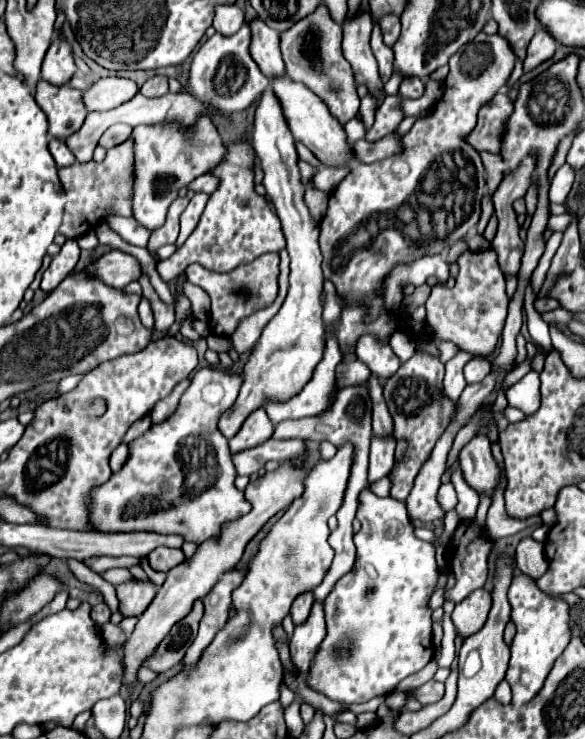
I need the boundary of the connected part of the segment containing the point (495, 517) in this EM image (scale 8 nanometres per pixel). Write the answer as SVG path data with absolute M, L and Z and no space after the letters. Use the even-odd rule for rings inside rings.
M500 485L500 491L494 493L496 499L492 499L492 505L488 509L488 519L486 519L486 531L488 531L488 537L492 541L498 541L502 537L508 537L508 535L514 535L526 527L538 527L542 521L540 517L528 517L528 519L514 519L506 513L504 509L504 489Z

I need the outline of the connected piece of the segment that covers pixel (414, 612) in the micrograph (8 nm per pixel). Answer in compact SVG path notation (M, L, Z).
M364 489L360 493L356 519L362 525L354 535L356 563L352 571L344 575L340 583L336 583L334 591L324 603L328 635L310 667L310 677L316 685L314 689L342 705L366 703L372 697L392 693L402 679L418 673L434 657L432 609L428 607L440 577L434 559L434 547L414 535L404 503L390 496L378 497L370 489Z

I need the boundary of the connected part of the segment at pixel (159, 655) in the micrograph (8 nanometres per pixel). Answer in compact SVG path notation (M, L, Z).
M196 601L192 611L172 627L172 631L160 641L160 647L156 647L156 651L142 665L152 669L154 673L164 673L174 665L178 665L184 659L188 645L196 637L202 613L204 605L202 601Z

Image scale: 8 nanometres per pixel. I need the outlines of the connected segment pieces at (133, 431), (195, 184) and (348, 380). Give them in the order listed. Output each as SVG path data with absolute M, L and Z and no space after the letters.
M147 414L141 419L137 420L126 432L122 443L129 443L130 441L136 439L136 437L144 434L151 427L151 424L152 421L150 414Z
M200 175L198 179L194 179L192 181L192 185L188 187L188 189L192 189L192 191L196 191L196 193L212 193L212 191L216 191L216 185L218 185L218 181L220 179L216 179L216 175Z
M350 359L350 361L342 361L336 367L336 381L342 387L350 387L350 385L358 385L364 383L364 379L368 379L368 367L364 367L364 363L360 363L358 359Z

